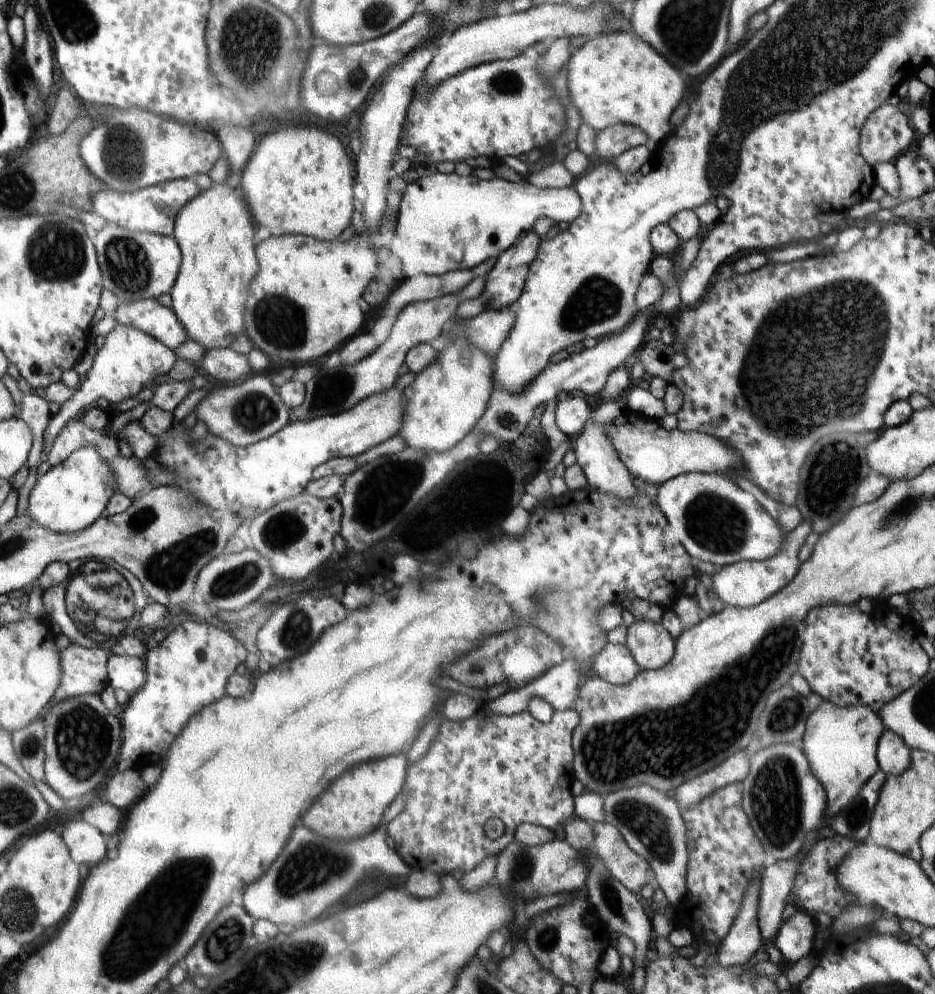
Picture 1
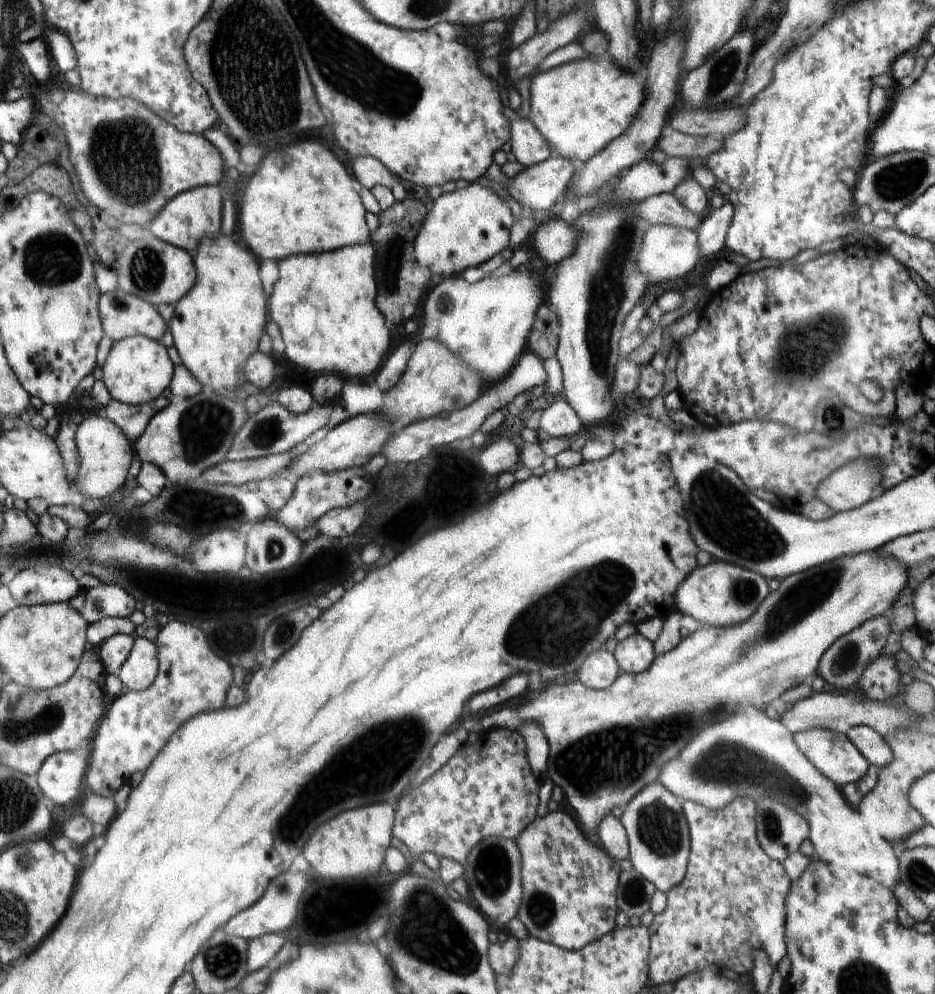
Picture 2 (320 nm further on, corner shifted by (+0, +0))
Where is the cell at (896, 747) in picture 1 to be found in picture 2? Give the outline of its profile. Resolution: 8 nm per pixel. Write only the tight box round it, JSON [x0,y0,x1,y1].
[846,726,892,768]

